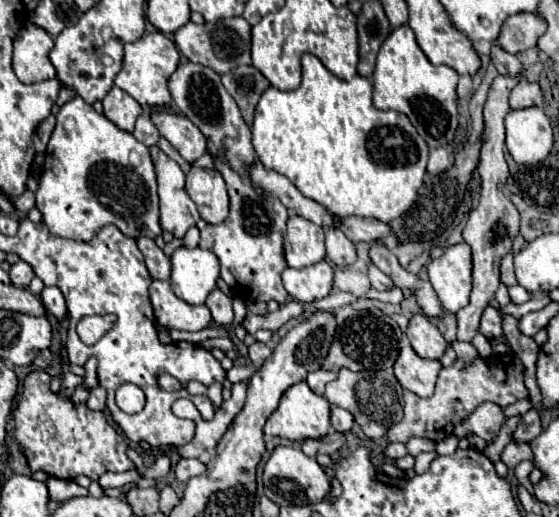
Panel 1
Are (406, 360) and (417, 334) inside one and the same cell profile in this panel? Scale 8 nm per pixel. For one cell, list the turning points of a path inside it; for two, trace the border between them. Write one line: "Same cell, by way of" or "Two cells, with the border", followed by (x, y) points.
Two cells, with the border (406, 343), (411, 344), (411, 347), (413, 347), (415, 353), (417, 353), (419, 357), (422, 357), (426, 360), (439, 360)

